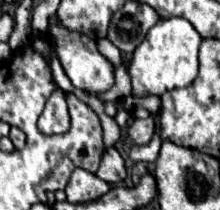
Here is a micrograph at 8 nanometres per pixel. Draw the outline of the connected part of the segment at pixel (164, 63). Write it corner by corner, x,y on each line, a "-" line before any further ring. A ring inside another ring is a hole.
182,17
160,19
144,37
144,41
134,49
128,61
128,75
132,79
134,97
162,97
166,91
188,87
198,75
198,47
202,37
196,29

